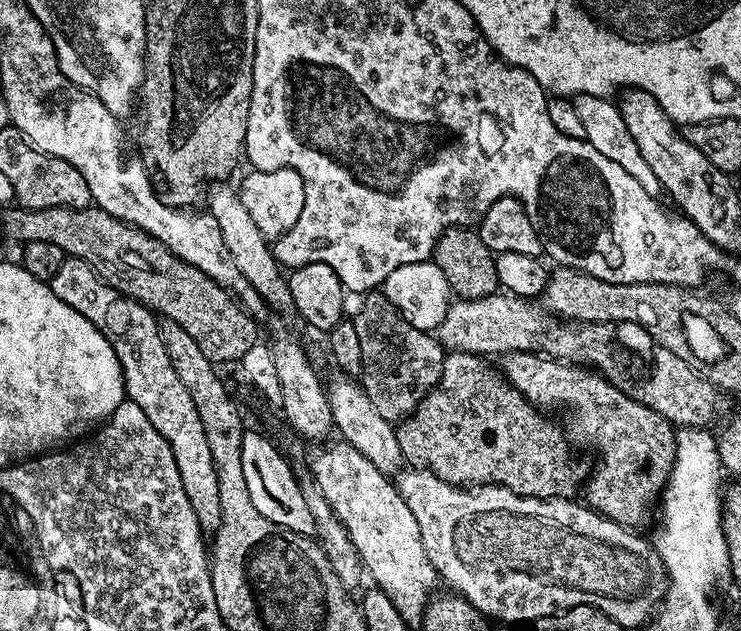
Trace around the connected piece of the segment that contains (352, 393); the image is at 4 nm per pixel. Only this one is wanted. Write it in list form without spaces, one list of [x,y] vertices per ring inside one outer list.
[[[336,374],[332,382],[326,386],[329,406],[333,416],[333,427],[340,432],[339,436],[345,443],[354,446],[367,461],[372,462],[379,472],[389,478],[397,477],[407,465],[398,444],[395,427],[371,405],[370,398],[359,383],[349,376]]]

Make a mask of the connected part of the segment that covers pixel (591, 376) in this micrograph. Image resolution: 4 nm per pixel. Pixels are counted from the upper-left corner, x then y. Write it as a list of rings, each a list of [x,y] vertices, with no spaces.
[[[539,354],[529,355],[527,360],[528,376],[518,380],[518,384],[526,390],[528,399],[544,410],[565,408],[572,415],[572,420],[562,424],[567,439],[573,445],[589,444],[596,448],[600,461],[588,484],[587,507],[617,524],[646,523],[652,516],[656,495],[663,488],[665,491],[671,478],[676,452],[674,425],[654,410],[626,398],[595,370]]]

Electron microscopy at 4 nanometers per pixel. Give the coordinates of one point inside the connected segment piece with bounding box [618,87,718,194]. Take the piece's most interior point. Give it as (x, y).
(662, 145)

